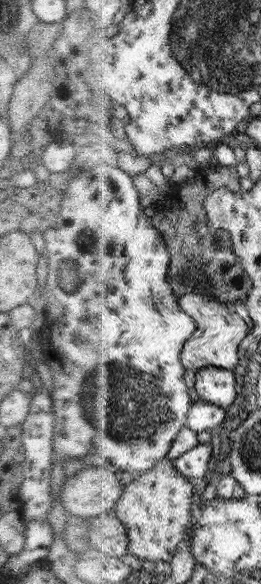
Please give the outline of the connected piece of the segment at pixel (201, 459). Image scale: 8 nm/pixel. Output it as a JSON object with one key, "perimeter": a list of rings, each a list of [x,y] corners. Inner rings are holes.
{"perimeter":[[[211,443],[199,444],[176,459],[176,466],[181,470],[181,474],[185,474],[193,484],[200,484],[209,469],[211,469],[211,459],[215,457],[215,449]]]}

